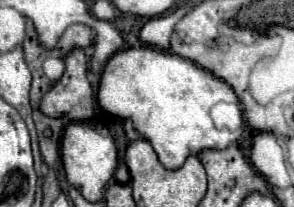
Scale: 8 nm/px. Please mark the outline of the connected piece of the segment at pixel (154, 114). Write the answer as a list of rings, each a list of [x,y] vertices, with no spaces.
[[[130,47],[114,53],[108,59],[100,79],[98,103],[112,115],[130,115],[134,127],[152,143],[160,163],[166,169],[178,169],[188,155],[198,155],[204,149],[228,147],[241,137],[245,127],[238,97],[226,81],[180,55],[154,47]]]

